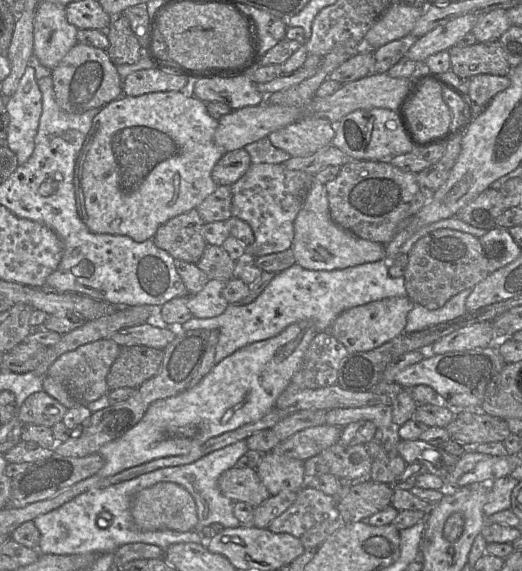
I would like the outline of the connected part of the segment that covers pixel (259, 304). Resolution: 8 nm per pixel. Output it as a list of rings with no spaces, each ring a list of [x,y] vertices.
[[[384,260],[335,271],[312,271],[294,264],[276,274],[251,303],[229,304],[219,316],[192,317],[180,327],[185,331],[218,332],[215,364],[249,344],[275,337],[293,323],[310,323],[316,333],[330,334],[333,322],[348,309],[386,298],[407,296],[404,278],[390,277],[388,268],[389,263]]]

